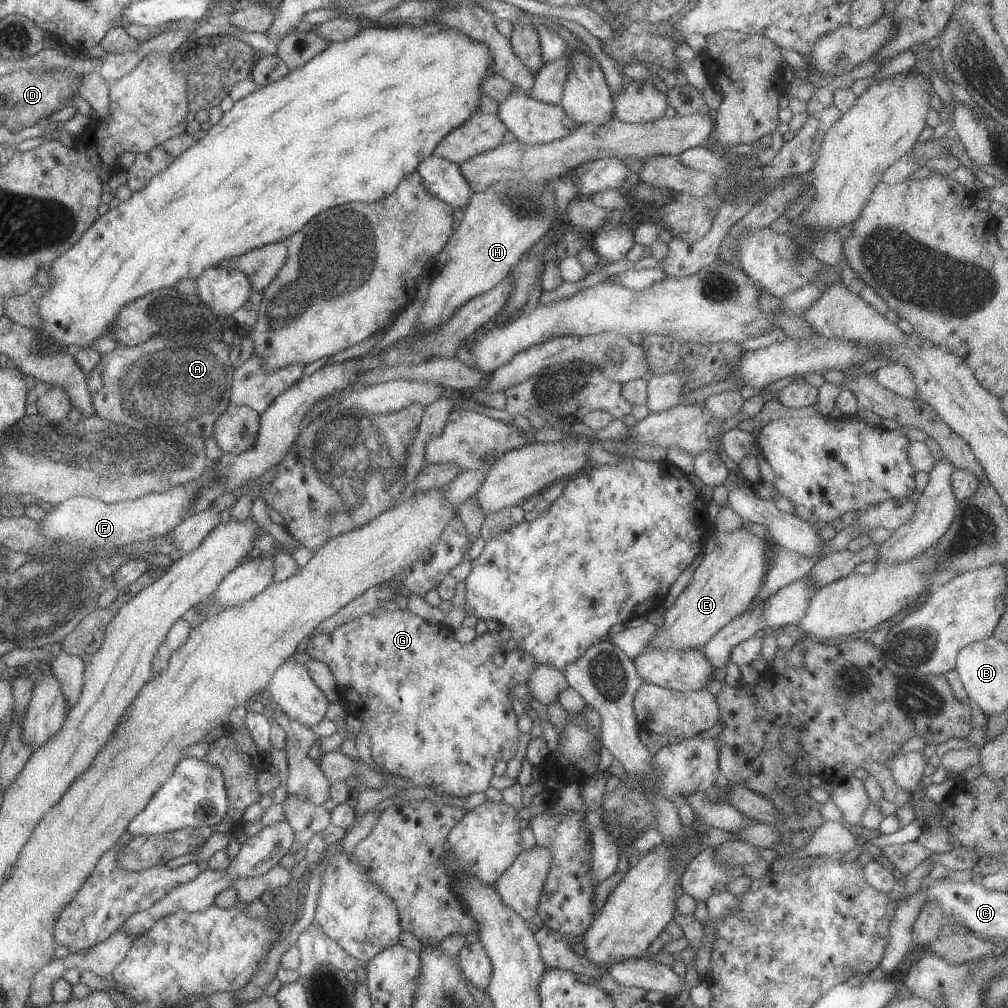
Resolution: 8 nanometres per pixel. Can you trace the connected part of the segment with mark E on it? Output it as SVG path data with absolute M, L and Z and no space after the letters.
M743 526L729 533L715 533L716 546L710 554L701 554L701 562L695 568L693 576L673 606L665 610L663 614L663 626L656 628L656 634L647 644L646 648L659 649L696 649L705 644L731 620L745 613L756 595L760 592L763 579L768 570L769 553L772 551L772 543L767 537L759 537L750 534Z

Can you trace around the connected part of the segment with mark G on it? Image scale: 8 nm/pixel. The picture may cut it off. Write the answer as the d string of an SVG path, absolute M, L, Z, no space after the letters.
M380 608L328 634L310 636L305 643L305 652L329 668L335 685L341 687L337 688L341 700L347 700L347 696L359 700L359 704L355 702L359 714L353 716L361 721L361 730L369 736L373 763L395 778L411 780L413 788L431 786L451 798L483 793L494 776L495 762L515 758L520 733L516 726L518 717L507 694L513 685L527 682L531 670L541 664L516 648L504 653L501 667L495 666L491 656L495 650L504 652L500 632L487 631L469 644L459 644L453 630L443 623L427 623L408 609L387 612Z

